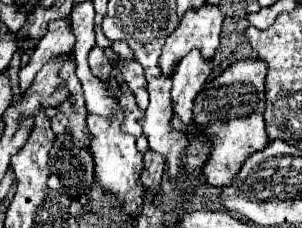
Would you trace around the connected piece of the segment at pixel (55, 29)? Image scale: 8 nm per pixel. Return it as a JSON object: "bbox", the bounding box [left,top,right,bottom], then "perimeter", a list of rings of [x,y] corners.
{"bbox":[18,19,74,95],"perimeter":[[[68,19],[50,21],[48,33],[40,39],[40,43],[34,49],[28,65],[22,67],[20,73],[18,73],[18,79],[20,79],[20,95],[24,95],[28,91],[28,87],[32,85],[32,81],[36,77],[36,73],[46,63],[56,61],[56,59],[62,59],[72,47],[74,47],[74,35],[70,31]]]}

